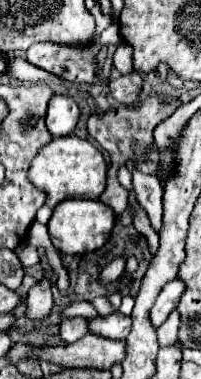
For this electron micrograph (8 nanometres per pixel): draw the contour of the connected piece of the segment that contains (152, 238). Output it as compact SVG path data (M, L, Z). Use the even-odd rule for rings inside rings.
M137 205L137 209L135 209L133 227L135 227L135 229L137 229L145 239L147 239L149 253L151 253L151 255L155 255L155 253L157 253L157 249L159 249L159 233L151 227L149 217L147 217L147 213L145 213L145 209L143 209L143 207L139 207L139 205Z

